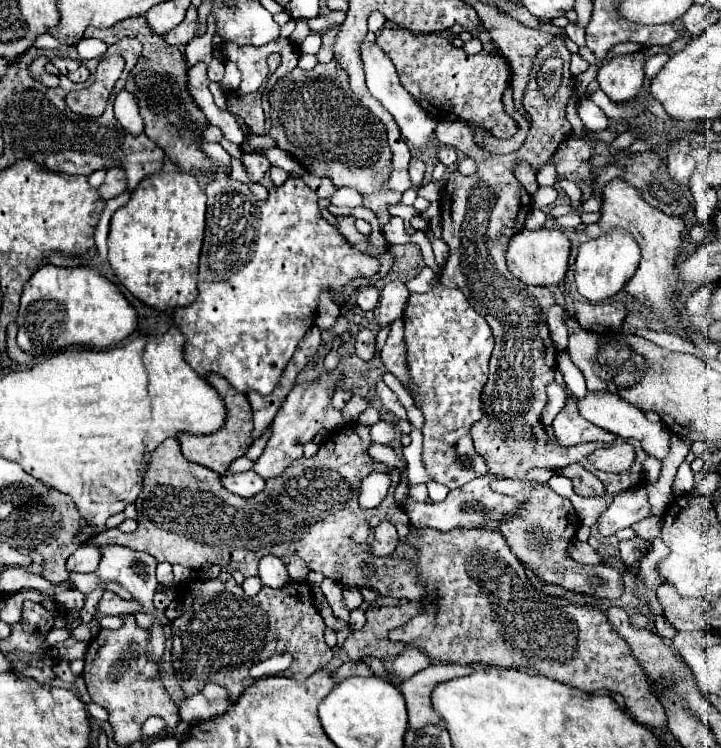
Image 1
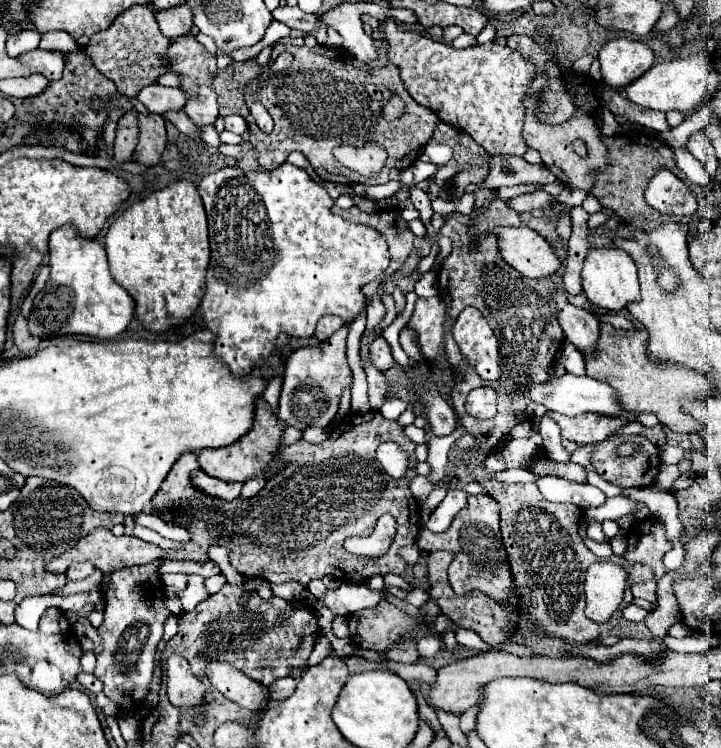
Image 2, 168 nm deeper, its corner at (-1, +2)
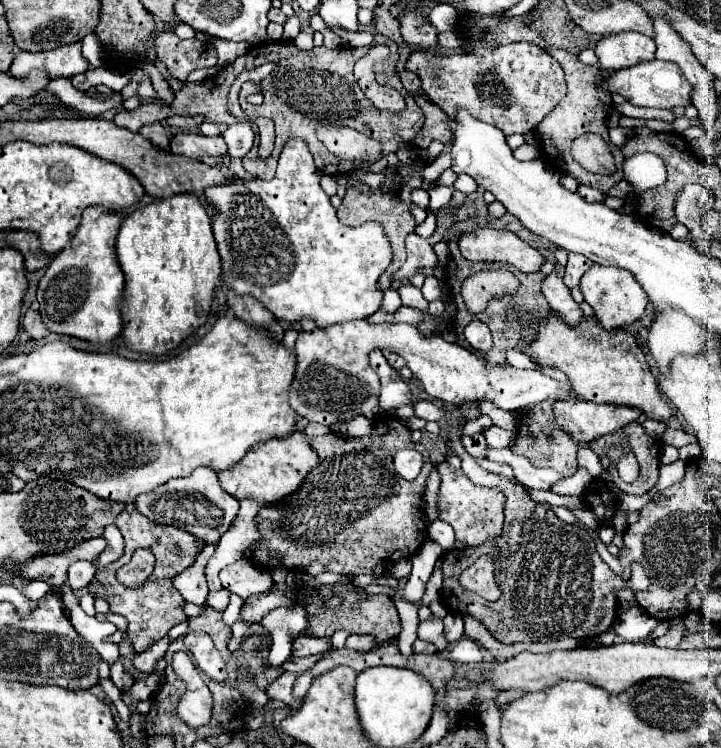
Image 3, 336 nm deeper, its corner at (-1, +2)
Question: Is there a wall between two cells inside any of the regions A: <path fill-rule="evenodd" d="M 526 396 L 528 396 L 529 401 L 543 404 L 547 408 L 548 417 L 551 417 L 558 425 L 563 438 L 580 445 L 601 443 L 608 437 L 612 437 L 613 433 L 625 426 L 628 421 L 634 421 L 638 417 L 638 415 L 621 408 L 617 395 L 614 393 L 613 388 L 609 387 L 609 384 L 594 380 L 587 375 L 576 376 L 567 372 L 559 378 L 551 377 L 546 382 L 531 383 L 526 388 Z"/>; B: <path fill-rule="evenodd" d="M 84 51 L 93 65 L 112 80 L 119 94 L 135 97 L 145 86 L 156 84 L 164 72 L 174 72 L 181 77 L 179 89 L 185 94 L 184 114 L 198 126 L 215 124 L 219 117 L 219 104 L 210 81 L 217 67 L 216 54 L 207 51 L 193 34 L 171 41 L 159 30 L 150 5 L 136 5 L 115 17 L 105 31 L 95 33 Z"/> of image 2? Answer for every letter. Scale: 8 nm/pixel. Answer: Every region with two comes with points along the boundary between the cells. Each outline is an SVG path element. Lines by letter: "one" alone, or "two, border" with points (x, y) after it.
A: two, border (548, 411), (552, 410), (569, 416), (585, 412), (604, 415), (623, 414), (628, 420)
B: two, border (171, 41), (164, 53), (164, 64), (168, 70)

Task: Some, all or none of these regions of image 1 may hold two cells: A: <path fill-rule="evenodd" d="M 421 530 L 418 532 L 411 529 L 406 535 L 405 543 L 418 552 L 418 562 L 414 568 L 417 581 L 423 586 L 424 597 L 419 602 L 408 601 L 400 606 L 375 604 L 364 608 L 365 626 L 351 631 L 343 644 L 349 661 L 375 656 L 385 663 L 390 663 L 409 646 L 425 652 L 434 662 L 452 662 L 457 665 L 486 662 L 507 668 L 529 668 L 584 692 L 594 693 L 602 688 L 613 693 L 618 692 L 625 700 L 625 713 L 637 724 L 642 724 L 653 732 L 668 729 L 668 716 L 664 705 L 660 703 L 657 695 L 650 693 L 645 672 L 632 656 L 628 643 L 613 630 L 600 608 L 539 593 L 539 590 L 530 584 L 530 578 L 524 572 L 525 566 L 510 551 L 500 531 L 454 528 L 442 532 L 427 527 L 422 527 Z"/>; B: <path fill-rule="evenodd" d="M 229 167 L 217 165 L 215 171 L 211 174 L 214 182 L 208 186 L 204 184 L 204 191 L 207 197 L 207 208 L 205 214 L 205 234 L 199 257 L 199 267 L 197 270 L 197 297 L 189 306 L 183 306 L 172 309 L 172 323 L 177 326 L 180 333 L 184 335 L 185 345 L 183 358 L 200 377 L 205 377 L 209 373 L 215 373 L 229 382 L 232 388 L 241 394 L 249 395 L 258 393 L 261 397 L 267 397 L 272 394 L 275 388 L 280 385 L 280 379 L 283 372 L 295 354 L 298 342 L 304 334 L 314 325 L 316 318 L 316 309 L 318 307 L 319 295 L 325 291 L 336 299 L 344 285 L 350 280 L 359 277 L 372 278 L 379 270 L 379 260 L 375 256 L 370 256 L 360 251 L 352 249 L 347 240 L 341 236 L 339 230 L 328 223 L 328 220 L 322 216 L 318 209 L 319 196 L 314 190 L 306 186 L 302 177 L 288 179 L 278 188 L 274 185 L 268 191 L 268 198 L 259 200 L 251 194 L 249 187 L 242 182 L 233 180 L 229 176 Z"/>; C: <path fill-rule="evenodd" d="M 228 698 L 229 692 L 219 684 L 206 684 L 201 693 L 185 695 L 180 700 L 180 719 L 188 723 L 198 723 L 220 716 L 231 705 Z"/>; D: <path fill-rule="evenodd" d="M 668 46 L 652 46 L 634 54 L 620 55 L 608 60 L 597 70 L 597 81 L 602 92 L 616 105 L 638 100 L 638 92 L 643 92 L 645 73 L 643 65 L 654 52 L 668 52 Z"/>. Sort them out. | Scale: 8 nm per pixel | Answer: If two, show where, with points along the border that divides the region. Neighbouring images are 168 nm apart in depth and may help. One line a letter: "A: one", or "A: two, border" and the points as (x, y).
A: two, border (421, 601), (420, 611), (388, 634), (391, 640), (398, 640), (407, 645)
B: one
C: two, border (200, 693), (209, 701), (226, 699)
D: one

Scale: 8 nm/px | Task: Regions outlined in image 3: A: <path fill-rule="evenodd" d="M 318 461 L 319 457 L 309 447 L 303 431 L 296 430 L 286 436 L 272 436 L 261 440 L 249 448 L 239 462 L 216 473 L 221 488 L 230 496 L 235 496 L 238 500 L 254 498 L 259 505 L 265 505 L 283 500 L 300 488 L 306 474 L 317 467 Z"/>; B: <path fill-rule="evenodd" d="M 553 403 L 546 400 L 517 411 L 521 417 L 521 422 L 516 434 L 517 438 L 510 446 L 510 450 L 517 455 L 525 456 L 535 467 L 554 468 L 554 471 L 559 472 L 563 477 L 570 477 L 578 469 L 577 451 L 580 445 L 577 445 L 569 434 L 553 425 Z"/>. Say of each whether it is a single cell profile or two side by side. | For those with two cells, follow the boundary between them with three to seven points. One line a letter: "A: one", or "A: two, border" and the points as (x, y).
A: one
B: one

